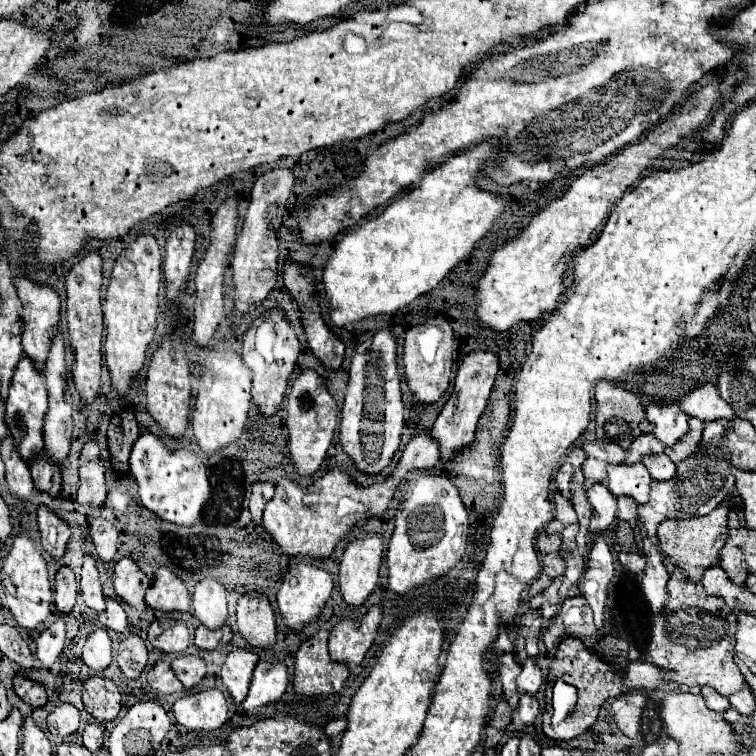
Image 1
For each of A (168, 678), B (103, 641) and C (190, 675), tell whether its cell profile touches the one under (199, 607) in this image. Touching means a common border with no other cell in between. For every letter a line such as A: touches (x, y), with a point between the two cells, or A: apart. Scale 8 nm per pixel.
A: apart
B: apart
C: apart

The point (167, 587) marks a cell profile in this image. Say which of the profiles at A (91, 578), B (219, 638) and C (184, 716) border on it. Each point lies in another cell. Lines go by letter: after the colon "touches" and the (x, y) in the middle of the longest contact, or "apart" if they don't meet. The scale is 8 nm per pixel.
A: apart
B: apart
C: apart

